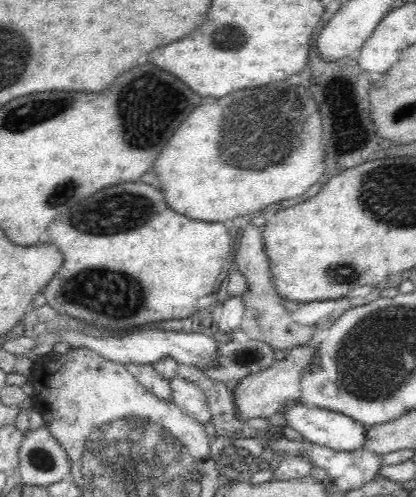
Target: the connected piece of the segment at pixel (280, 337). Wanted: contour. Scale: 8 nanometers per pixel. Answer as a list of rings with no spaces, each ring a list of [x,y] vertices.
[[[247,221],[243,226],[246,226],[246,228],[242,232],[242,240],[240,240],[240,246],[236,250],[236,266],[245,278],[247,290],[241,296],[244,313],[239,330],[246,333],[249,340],[267,344],[268,347],[272,348],[273,353],[276,349],[286,353],[294,347],[308,344],[313,340],[318,329],[316,326],[298,325],[294,318],[290,317],[290,311],[284,307],[283,298],[278,295],[273,285],[272,273],[269,269],[269,258],[263,241],[262,227],[252,225]]]

